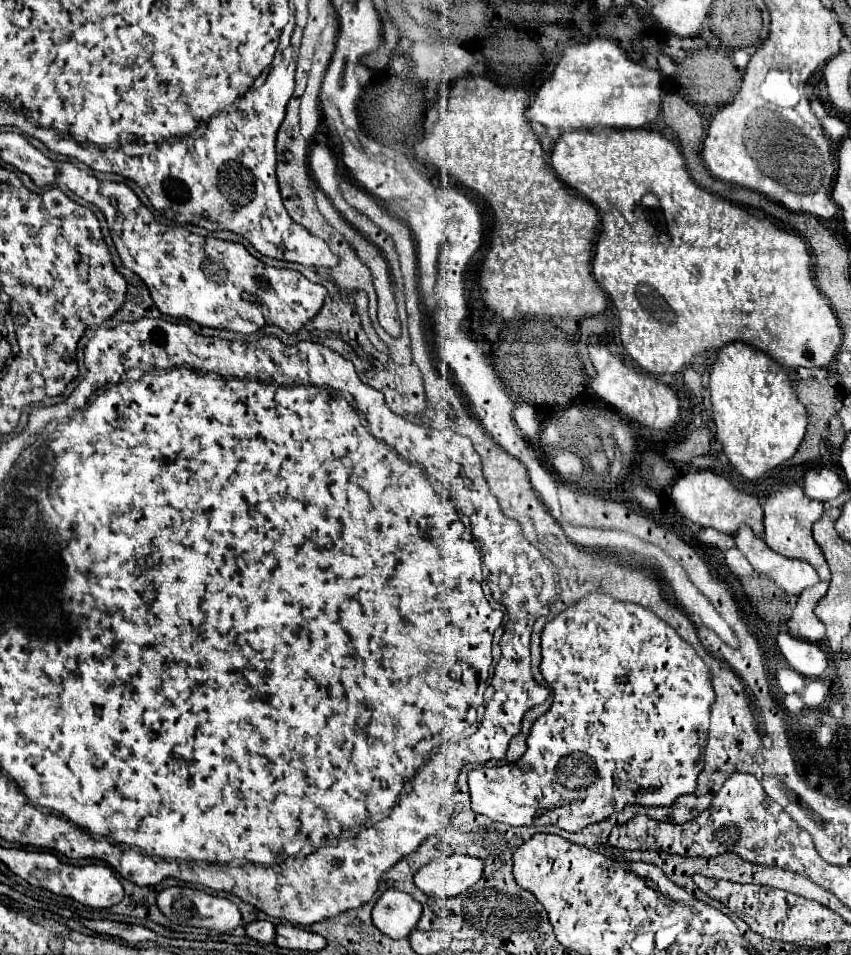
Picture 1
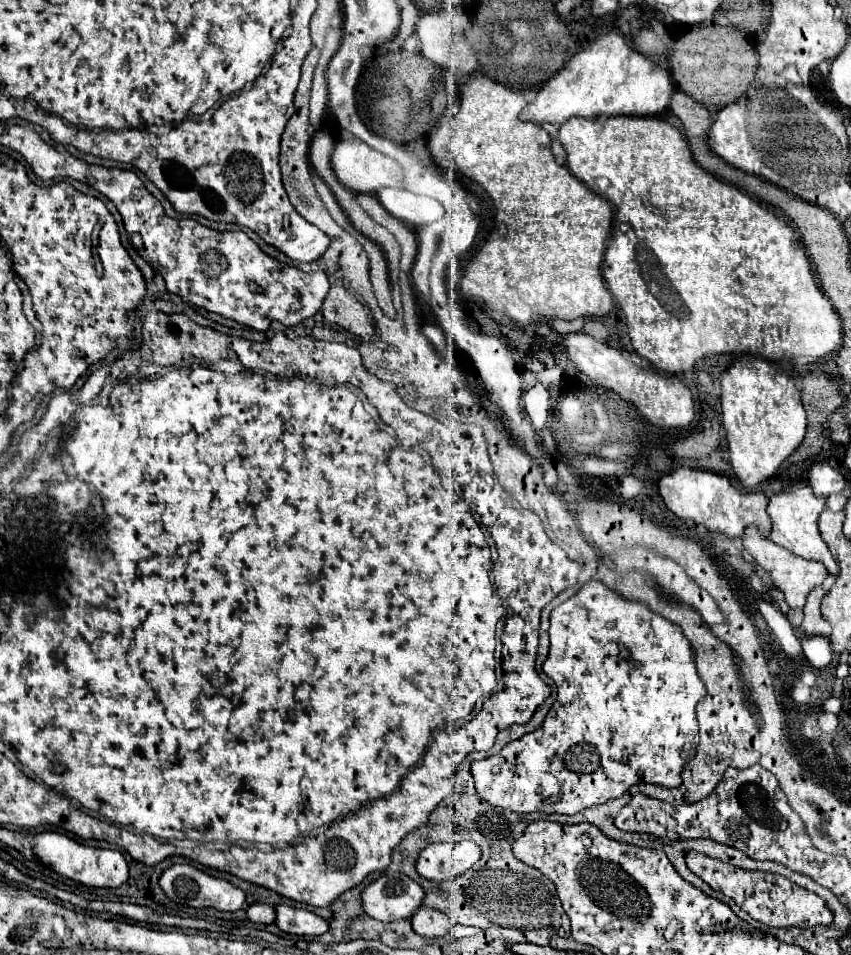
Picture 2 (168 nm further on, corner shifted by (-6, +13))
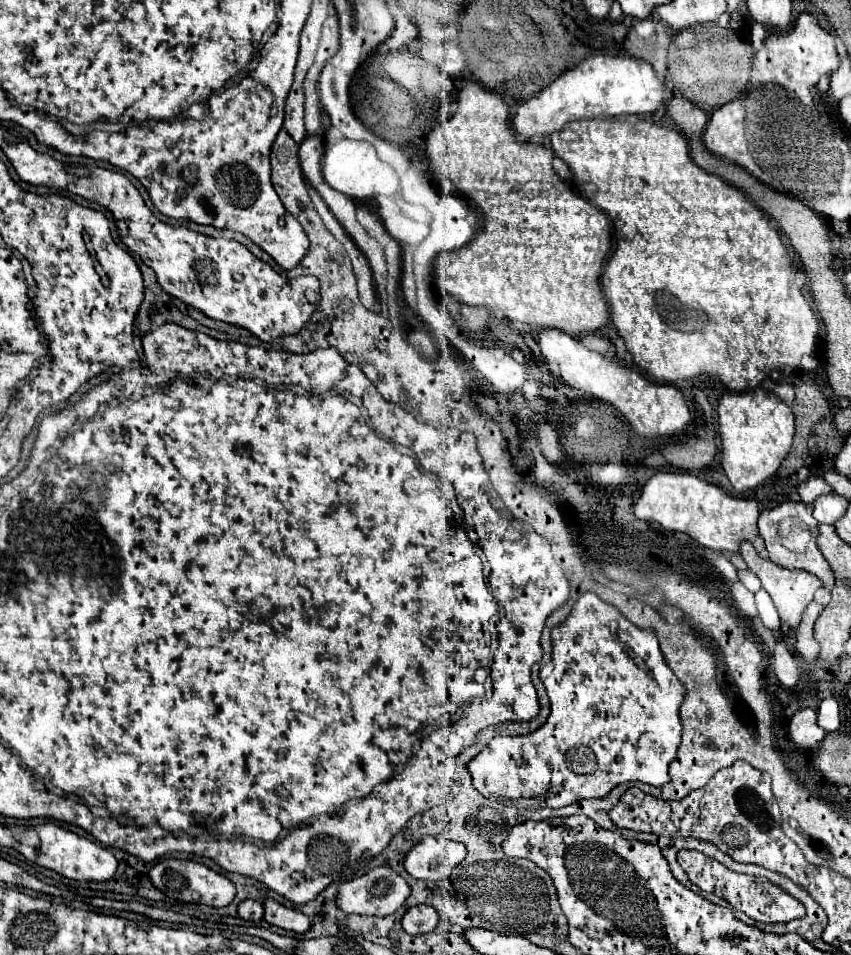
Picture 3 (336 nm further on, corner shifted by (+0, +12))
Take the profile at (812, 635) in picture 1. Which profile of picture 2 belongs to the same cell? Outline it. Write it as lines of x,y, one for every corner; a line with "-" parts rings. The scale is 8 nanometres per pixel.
814,587
808,593
808,599
804,605
804,621
802,621
802,631
806,635
826,635
826,637
830,635
830,623
820,613
820,601
824,593
826,593
824,587

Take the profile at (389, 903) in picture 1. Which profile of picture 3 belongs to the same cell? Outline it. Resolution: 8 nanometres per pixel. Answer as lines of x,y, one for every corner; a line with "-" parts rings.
384,866
384,868
372,868
368,874
352,878
352,880
340,884
336,904
346,914
386,916
386,914
394,914
406,902
408,896
410,896
410,888
408,888
406,880
400,874
396,874
394,870

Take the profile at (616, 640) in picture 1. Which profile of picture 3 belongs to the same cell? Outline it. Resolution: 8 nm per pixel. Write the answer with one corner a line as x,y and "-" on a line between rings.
586,592
574,604
574,610
572,610
570,618
552,630
552,644
554,644
552,660
540,668
540,680
544,682
548,698
552,702
552,712
548,716
546,724
540,726
536,732
524,734
524,736
496,736
496,738
492,738
488,742
488,746
478,756
474,756
468,762
468,772
470,772
472,780
474,780
474,788
482,796
486,796
490,800
496,800
496,802
502,802
502,804
508,804
508,802
512,802
516,798
536,798
536,796
546,792
546,796
550,796
550,794
556,796
556,808
562,808
562,806
574,804
574,802
578,802
582,798
604,798
614,786
618,786
622,782
638,780
638,782
646,782
646,784
652,784
652,786
668,784
668,780
670,780
668,764
676,758
676,750
678,750
678,744
680,744
682,724
680,724
678,708
680,708
680,702
684,698
686,688
674,676
674,672
666,666
666,660
664,660
664,656
660,652
656,634
652,630
642,630
642,628
634,626
614,606
602,602
594,592

